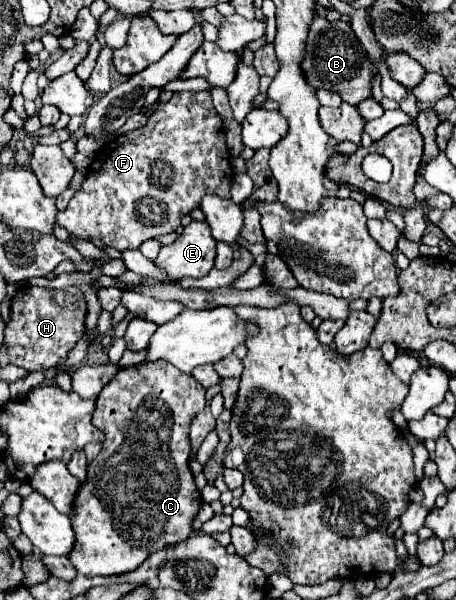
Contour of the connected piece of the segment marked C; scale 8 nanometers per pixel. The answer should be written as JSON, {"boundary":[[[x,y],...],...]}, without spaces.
{"boundary":[[[163,359],[121,367],[115,379],[103,387],[97,397],[93,425],[105,433],[105,441],[101,453],[87,467],[87,481],[77,493],[75,513],[71,515],[75,549],[69,559],[81,575],[95,577],[135,571],[151,553],[191,537],[193,521],[203,499],[189,469],[189,425],[193,417],[205,409],[205,405],[205,387],[197,383],[193,375],[179,371]]]}

